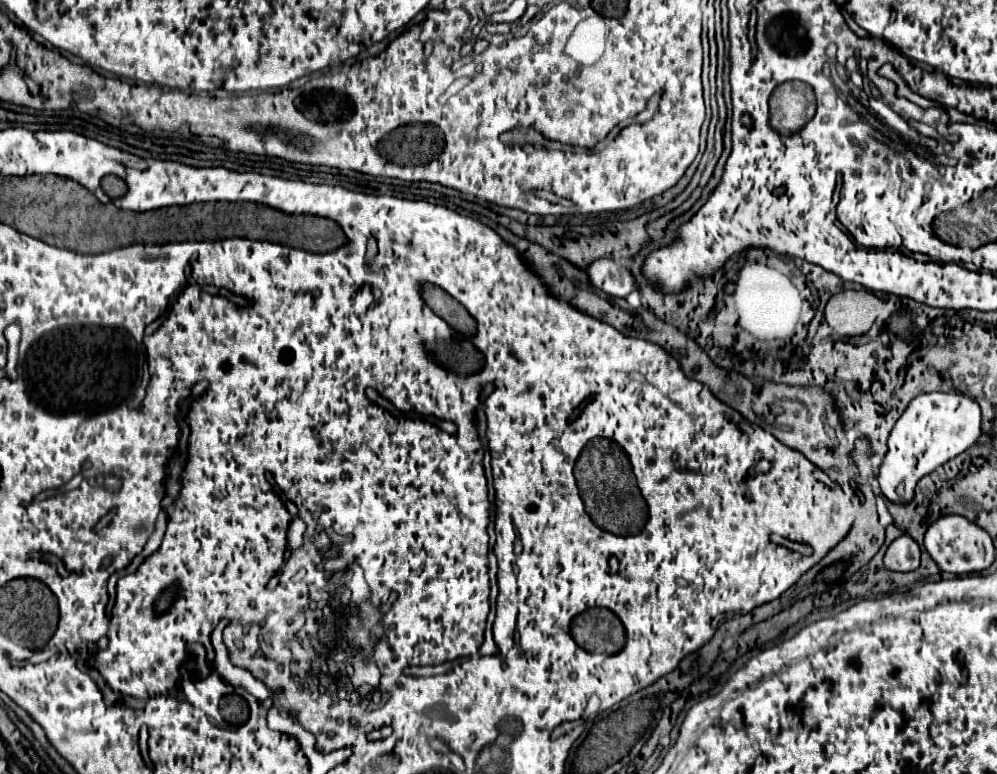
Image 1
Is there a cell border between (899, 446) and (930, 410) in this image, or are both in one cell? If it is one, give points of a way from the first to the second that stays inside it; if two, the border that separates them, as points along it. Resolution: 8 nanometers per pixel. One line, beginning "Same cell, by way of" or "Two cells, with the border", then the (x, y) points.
Same cell, by way of (903, 445)

